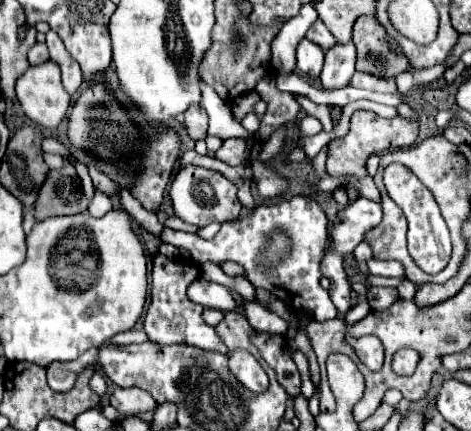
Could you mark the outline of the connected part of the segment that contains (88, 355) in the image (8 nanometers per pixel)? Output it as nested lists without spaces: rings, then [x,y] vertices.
[[[89,349],[83,353],[83,357],[69,361],[69,363],[53,363],[47,367],[47,381],[53,391],[69,391],[77,379],[77,373],[87,367],[97,363],[97,349]]]

